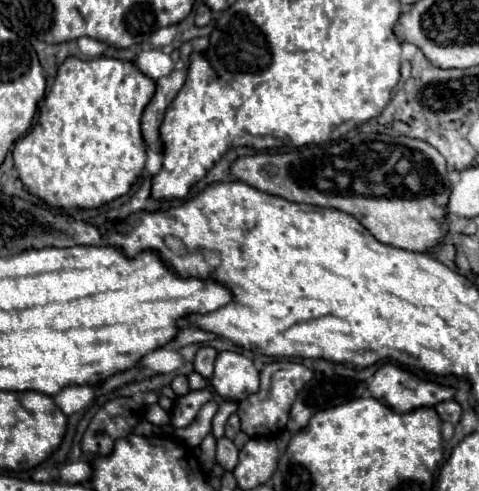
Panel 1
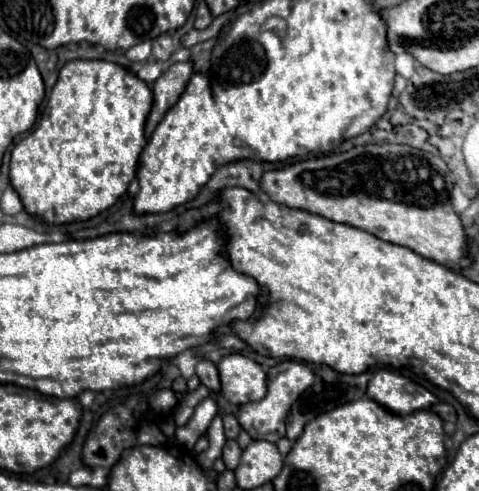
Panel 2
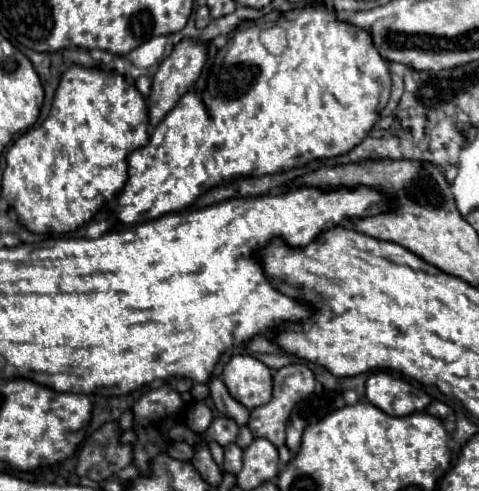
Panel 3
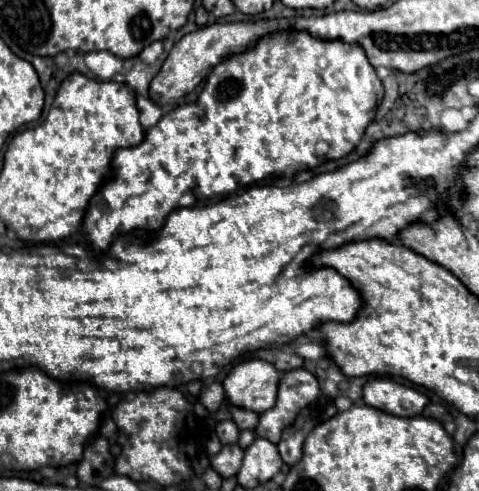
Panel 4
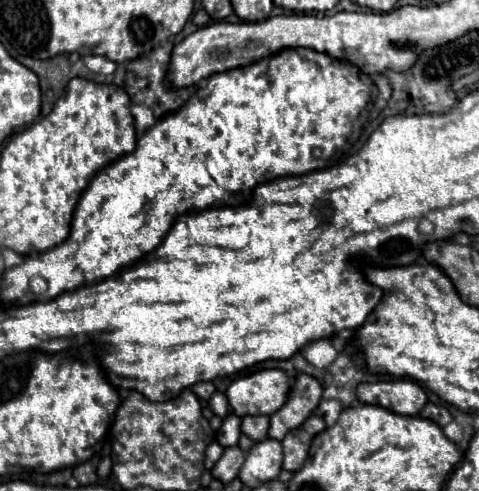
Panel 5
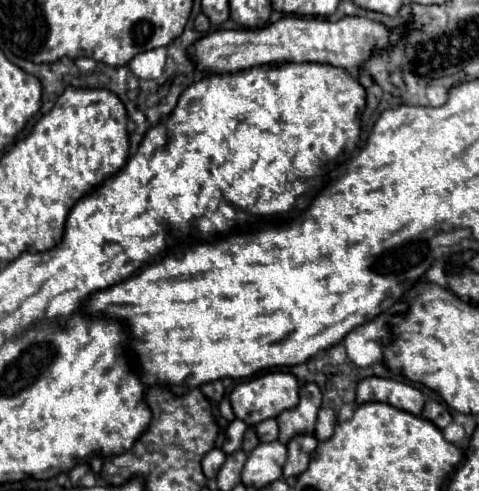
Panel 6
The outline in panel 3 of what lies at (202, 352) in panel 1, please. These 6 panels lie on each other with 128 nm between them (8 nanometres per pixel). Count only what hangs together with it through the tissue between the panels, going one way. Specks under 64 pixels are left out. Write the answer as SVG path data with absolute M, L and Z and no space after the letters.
M212 378L208 382L208 388L210 388L210 398L214 400L214 406L218 408L218 412L222 412L228 418L234 418L240 426L244 426L248 422L248 410L228 394L228 390L224 388L224 382L220 378Z

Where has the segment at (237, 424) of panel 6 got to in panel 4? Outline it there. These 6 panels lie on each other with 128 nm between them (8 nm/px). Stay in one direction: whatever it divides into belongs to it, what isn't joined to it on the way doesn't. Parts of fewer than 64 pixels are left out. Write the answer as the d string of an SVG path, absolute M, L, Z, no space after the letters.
M224 420L218 422L215 428L215 433L216 436L220 438L222 444L234 444L234 442L238 442L238 434L240 434L240 430L238 430L238 426L236 426L232 420Z

